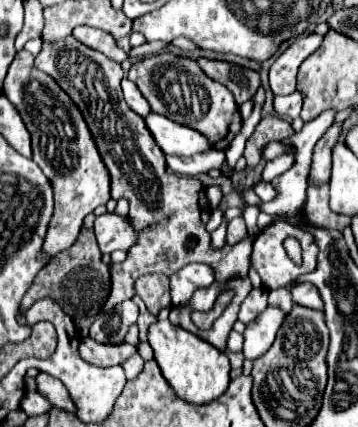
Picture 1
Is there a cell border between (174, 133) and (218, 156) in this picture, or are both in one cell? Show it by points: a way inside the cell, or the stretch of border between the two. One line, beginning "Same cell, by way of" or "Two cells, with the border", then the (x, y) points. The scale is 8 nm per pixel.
Two cells, with the border (165, 156), (175, 155), (191, 157), (203, 153), (204, 151), (207, 151), (210, 145)

